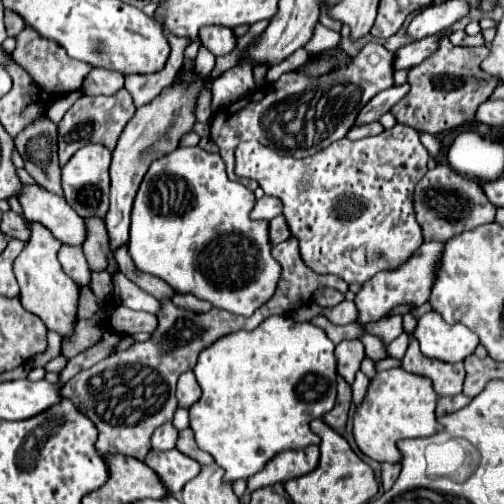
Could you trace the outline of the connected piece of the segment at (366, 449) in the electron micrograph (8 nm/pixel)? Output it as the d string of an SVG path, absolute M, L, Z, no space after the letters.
M403 367L387 369L377 373L367 387L367 393L353 415L353 437L361 453L383 463L399 463L401 455L397 449L399 439L435 435L441 425L435 421L437 395L431 387L431 379L411 375Z

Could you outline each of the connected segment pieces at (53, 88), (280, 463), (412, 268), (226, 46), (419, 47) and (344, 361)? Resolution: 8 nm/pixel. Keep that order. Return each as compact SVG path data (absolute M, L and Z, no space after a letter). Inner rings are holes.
M25 27L17 35L17 47L13 51L13 59L35 79L35 83L39 83L39 87L43 87L43 91L57 93L57 95L71 93L71 91L79 91L85 75L91 71L91 65L87 65L83 61L71 59L65 53L65 49L61 49L55 41L43 39L31 27Z
M317 445L305 447L303 451L283 451L275 455L271 463L267 463L263 471L259 471L259 475L247 479L247 489L257 491L263 487L271 487L275 483L285 483L293 477L307 475L311 469L317 467L317 461L319 461Z
M437 241L423 243L419 247L419 251L415 251L415 255L411 255L411 259L407 259L407 263L403 263L403 267L397 267L395 271L383 271L383 273L379 271L375 277L371 277L367 283L363 283L359 293L355 295L355 305L359 311L357 321L373 323L373 321L379 321L385 315L389 315L399 305L421 307L423 303L427 303L433 281L435 281L435 271L437 271L441 251L443 251L443 243L437 243Z
M221 25L203 27L199 37L201 37L201 43L215 57L223 57L237 47L237 35L233 35L233 29L229 29L229 27L221 27Z
M441 31L439 35L423 37L419 41L413 41L401 49L395 51L395 69L411 69L419 65L423 59L427 59L431 53L435 53L435 47L439 45L439 39L443 35L451 35L451 31Z
M345 339L335 347L335 359L337 359L337 373L353 383L355 373L359 371L361 359L365 357L365 349L361 341L357 339Z

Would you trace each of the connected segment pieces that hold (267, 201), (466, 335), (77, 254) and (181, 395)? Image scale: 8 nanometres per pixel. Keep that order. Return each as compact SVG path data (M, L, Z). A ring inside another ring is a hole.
M265 195L263 199L257 199L257 205L251 211L251 217L253 219L267 219L267 221L271 221L273 217L281 215L281 211L283 211L281 199L275 199L271 195Z
M429 311L419 319L415 337L421 343L423 355L447 363L463 361L479 345L477 335L469 327L461 323L449 325L435 311Z
M61 245L59 249L59 263L63 265L63 271L77 283L77 285L87 285L89 283L89 265L83 257L81 247L67 247Z
M185 371L179 381L177 381L177 401L179 401L179 407L185 407L189 409L191 403L195 403L199 397L201 397L201 387L193 375L193 371Z

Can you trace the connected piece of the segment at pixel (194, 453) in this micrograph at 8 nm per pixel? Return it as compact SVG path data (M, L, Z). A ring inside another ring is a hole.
M183 429L183 431L179 431L177 449L179 449L181 453L189 455L191 459L199 461L201 465L211 465L211 463L213 463L211 455L207 455L205 451L201 451L201 449L197 447L197 443L195 443L195 439L193 439L193 431L191 431L191 429Z

